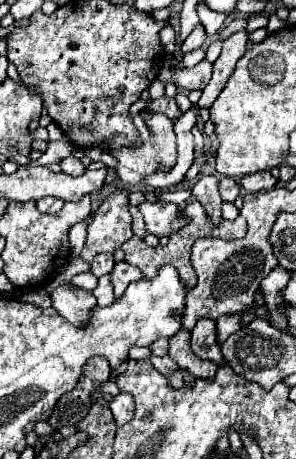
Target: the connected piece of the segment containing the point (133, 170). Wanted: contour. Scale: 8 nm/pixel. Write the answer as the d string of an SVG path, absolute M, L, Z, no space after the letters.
M142 110L140 116L144 118L146 126L150 128L150 138L140 142L138 146L132 146L132 148L118 148L118 150L112 150L110 154L118 160L116 164L116 174L120 178L120 182L124 186L140 186L144 184L144 178L158 172L160 168L174 168L176 166L176 134L172 130L174 122L160 114L160 112L150 112L150 110Z

